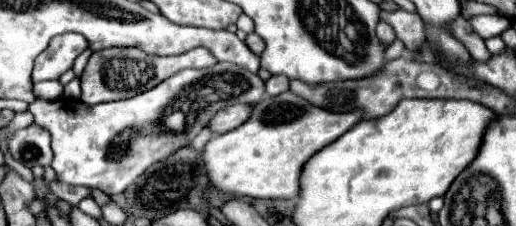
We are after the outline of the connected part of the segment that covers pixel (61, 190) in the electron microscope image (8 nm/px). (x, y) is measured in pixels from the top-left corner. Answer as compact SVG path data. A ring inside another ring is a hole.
M58 182L47 183L47 187L50 193L73 206L77 206L82 199L91 195L91 189L88 187L74 188Z

